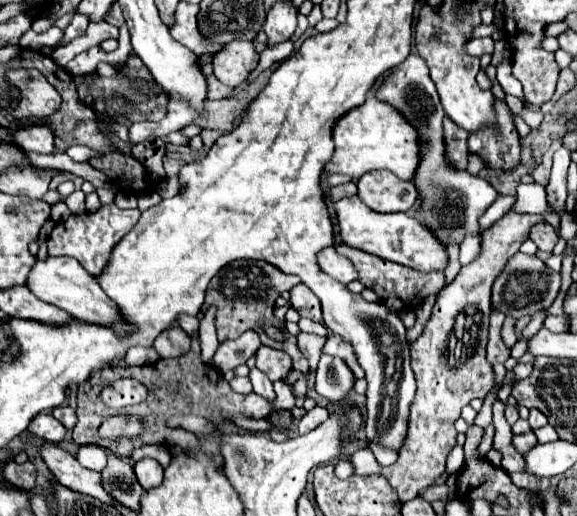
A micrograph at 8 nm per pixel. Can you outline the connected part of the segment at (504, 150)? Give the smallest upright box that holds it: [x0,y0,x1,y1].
[470,99,520,169]

